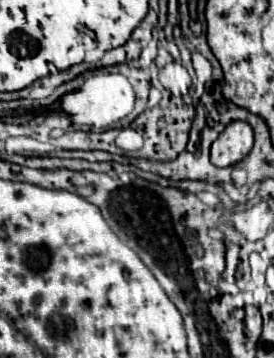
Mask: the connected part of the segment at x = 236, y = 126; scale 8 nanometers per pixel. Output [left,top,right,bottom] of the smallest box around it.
[212,121,254,167]

